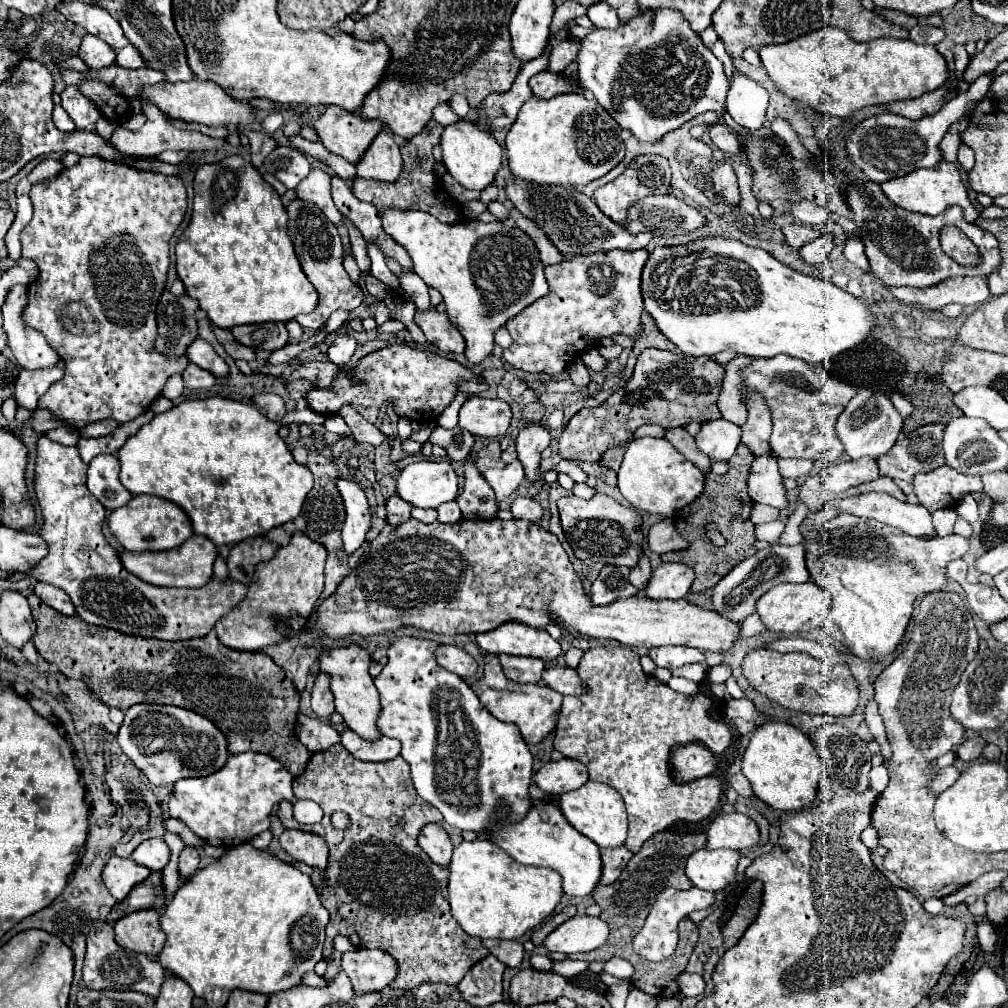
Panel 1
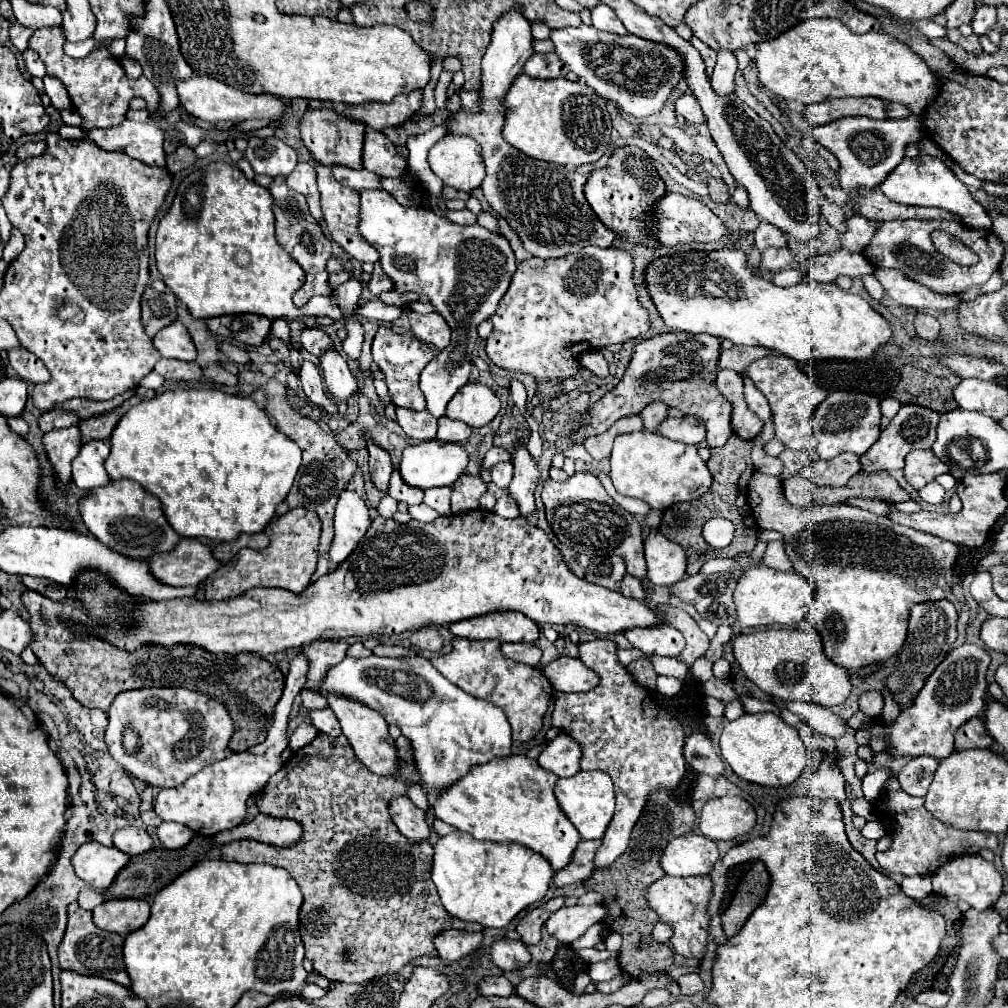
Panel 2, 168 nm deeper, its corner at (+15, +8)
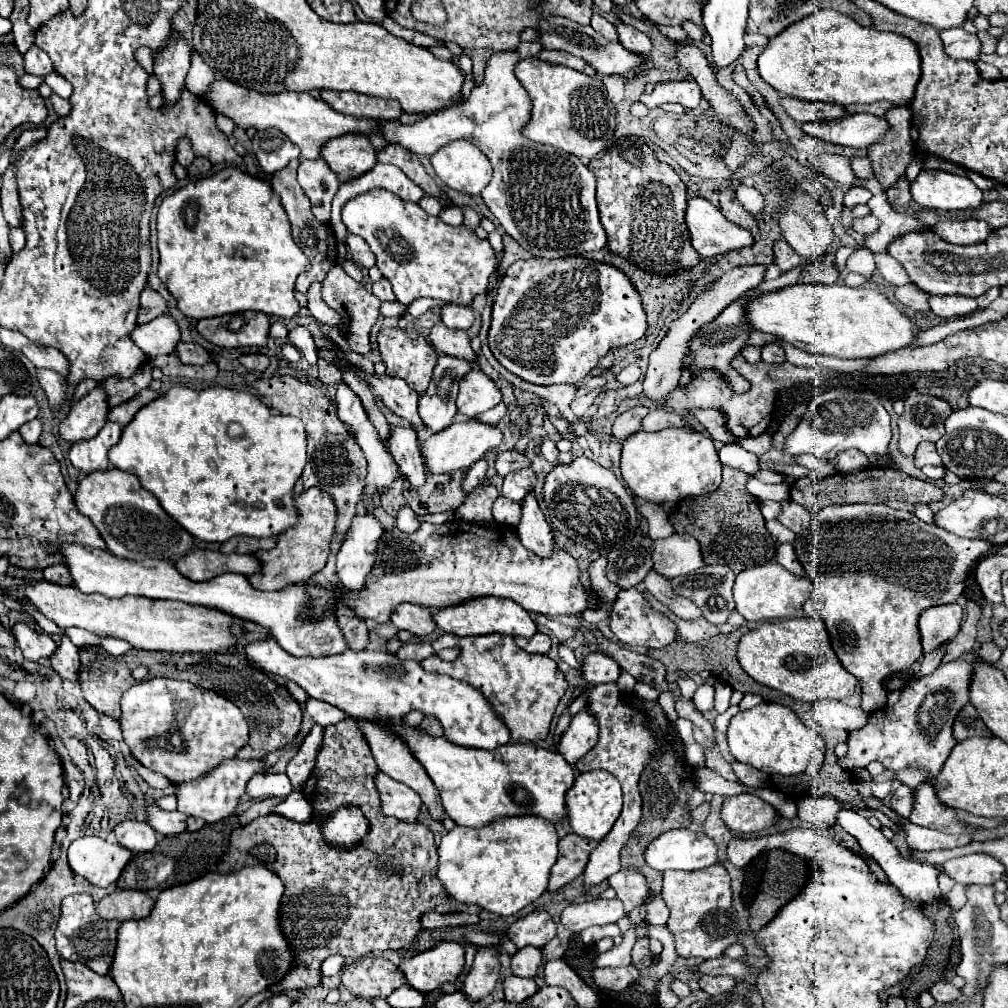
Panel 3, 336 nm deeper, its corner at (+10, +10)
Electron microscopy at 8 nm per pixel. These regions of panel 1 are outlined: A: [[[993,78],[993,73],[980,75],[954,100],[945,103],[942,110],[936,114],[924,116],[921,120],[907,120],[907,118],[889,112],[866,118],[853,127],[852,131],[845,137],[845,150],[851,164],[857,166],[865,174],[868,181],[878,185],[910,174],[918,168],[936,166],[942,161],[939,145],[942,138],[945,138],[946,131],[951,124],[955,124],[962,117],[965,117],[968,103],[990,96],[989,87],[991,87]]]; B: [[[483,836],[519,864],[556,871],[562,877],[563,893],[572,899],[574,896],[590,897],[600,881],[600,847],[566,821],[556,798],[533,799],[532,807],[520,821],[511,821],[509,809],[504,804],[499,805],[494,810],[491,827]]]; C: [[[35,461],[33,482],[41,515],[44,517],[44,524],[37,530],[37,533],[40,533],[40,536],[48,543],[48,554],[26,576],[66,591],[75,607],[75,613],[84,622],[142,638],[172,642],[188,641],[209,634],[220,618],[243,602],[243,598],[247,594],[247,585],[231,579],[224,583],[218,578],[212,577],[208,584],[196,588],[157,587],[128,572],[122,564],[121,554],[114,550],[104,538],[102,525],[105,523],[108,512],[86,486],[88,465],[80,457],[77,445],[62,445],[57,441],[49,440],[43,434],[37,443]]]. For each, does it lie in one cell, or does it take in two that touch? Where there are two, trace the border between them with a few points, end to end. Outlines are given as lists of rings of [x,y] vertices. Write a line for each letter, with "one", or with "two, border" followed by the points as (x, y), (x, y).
A: one
B: one
C: one

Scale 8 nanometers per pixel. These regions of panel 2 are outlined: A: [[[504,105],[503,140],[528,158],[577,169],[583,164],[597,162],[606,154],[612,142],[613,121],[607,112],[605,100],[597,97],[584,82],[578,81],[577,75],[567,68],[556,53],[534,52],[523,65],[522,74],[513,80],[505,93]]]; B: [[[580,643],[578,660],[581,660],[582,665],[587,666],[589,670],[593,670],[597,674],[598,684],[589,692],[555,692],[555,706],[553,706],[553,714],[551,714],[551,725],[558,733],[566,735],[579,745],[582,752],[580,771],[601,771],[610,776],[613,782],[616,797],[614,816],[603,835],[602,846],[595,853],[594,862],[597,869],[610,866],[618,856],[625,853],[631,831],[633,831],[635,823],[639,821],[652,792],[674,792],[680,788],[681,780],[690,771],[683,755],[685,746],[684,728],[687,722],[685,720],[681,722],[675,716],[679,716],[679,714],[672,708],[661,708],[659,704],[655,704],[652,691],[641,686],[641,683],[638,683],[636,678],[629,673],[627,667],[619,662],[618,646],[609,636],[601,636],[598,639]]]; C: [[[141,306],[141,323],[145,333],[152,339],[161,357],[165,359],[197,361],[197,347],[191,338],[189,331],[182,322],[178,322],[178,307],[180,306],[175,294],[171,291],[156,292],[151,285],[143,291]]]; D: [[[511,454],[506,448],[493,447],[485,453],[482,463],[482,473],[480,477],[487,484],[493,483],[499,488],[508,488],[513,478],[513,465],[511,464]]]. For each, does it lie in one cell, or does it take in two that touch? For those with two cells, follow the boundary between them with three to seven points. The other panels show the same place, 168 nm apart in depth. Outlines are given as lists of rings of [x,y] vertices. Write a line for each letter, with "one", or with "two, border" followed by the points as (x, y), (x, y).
A: two, border (522, 73), (539, 79), (562, 77), (577, 81)
B: one
C: two, border (177, 321), (166, 325), (152, 339)
D: two, border (509, 461), (499, 461), (489, 470), (490, 481)

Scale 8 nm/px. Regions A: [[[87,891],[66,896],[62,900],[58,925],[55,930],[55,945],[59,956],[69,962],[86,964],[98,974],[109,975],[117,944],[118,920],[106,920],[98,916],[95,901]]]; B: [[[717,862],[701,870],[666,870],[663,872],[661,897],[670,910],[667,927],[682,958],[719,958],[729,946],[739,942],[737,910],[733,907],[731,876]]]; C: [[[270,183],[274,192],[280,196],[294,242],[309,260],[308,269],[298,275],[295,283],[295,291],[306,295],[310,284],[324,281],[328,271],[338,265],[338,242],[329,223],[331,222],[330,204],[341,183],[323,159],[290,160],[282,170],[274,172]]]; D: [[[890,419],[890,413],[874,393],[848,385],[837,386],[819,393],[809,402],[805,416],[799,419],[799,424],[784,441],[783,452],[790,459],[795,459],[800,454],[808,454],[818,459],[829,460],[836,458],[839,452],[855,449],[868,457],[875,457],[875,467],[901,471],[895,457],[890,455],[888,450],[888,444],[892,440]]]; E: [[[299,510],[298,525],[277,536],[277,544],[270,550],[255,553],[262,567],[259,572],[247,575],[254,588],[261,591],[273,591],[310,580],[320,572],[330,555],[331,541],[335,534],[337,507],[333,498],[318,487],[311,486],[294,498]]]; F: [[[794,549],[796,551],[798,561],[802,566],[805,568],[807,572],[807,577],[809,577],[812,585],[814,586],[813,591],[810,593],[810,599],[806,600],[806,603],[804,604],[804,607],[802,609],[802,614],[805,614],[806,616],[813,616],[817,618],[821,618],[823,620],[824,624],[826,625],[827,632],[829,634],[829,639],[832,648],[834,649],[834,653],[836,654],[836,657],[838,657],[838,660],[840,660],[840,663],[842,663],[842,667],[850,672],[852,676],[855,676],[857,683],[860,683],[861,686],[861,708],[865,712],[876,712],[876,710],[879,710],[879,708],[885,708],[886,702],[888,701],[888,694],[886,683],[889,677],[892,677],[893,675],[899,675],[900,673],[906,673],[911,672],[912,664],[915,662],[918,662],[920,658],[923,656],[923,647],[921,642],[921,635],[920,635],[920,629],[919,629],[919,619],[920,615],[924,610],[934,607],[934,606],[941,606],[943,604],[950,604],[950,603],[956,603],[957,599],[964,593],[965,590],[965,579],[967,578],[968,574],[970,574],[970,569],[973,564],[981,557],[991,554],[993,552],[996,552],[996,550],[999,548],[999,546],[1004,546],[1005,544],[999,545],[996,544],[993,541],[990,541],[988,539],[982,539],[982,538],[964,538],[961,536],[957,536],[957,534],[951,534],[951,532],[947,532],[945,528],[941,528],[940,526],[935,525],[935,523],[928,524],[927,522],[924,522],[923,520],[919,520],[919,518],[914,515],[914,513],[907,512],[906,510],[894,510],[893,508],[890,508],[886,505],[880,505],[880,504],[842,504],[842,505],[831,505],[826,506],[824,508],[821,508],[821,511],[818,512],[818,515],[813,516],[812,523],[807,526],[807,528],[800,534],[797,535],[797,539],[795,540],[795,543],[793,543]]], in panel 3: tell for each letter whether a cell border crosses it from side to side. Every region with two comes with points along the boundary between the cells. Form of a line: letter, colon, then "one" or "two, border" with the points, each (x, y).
A: one
B: one
C: two, border (301, 159), (296, 170), (297, 181), (309, 200), (313, 215), (328, 225)
D: one
E: one
F: one

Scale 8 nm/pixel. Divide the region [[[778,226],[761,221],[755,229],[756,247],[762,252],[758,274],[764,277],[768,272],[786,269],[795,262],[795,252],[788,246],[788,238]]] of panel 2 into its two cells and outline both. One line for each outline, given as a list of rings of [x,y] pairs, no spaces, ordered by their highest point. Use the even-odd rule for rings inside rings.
[[[761,221],[759,227],[755,229],[754,240],[756,247],[763,253],[763,250],[770,247],[787,246],[788,238],[778,226],[773,226],[770,222]]]
[[[791,246],[770,247],[763,250],[758,274],[764,277],[768,272],[780,271],[786,269],[795,262],[795,252]]]

